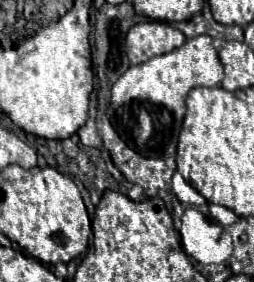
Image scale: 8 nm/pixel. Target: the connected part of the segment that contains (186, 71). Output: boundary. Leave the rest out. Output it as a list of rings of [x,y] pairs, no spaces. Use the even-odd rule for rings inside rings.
[[[206,34],[186,40],[184,46],[180,46],[180,48],[168,52],[168,54],[160,54],[156,58],[150,58],[144,64],[130,66],[112,86],[112,98],[110,98],[112,100],[112,104],[110,104],[112,110],[110,112],[112,112],[114,130],[140,156],[146,156],[146,158],[174,156],[180,126],[182,126],[184,112],[186,112],[186,106],[184,106],[186,94],[196,86],[218,86],[222,78],[224,78],[224,68],[218,60],[218,54],[216,54],[214,46],[212,46],[212,38],[206,36]]]

